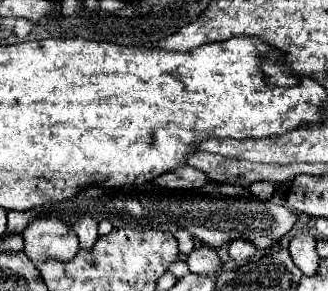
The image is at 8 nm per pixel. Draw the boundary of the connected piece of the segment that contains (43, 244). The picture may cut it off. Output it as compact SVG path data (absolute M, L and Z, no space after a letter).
M41 217L27 225L23 231L25 253L37 263L43 259L71 261L79 251L79 241L71 225L63 223L59 217Z

